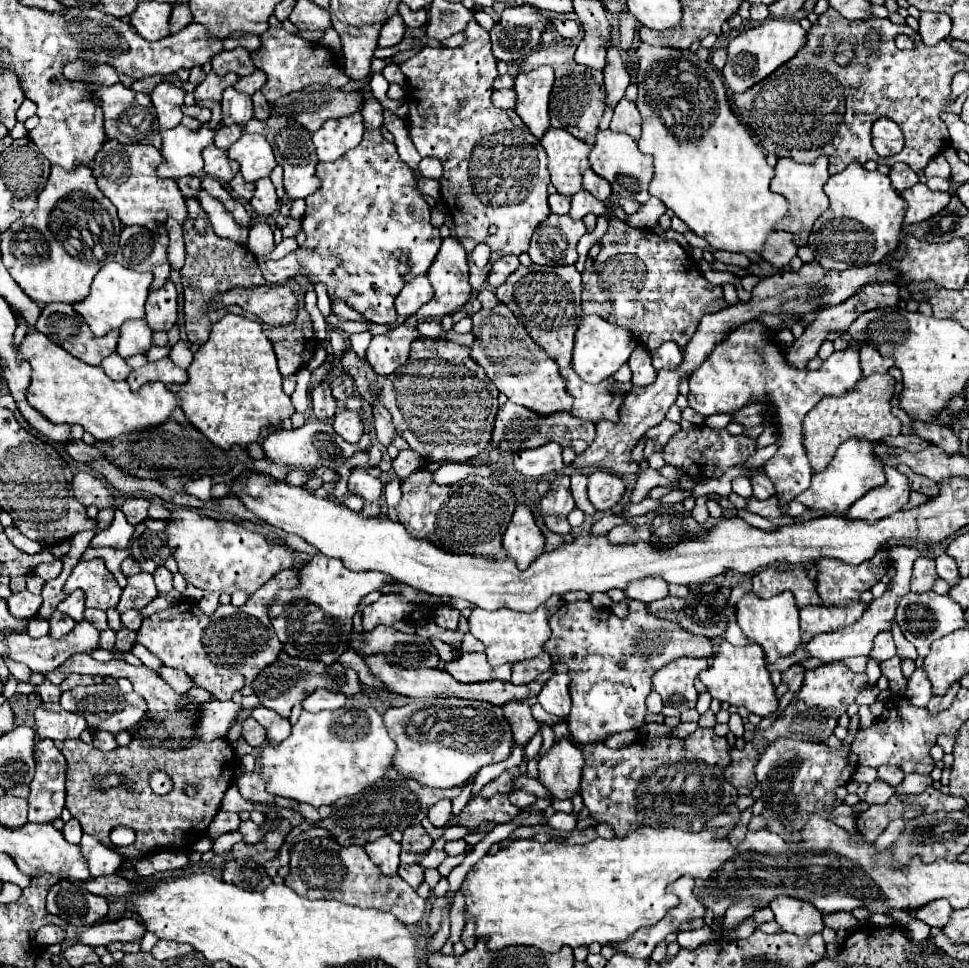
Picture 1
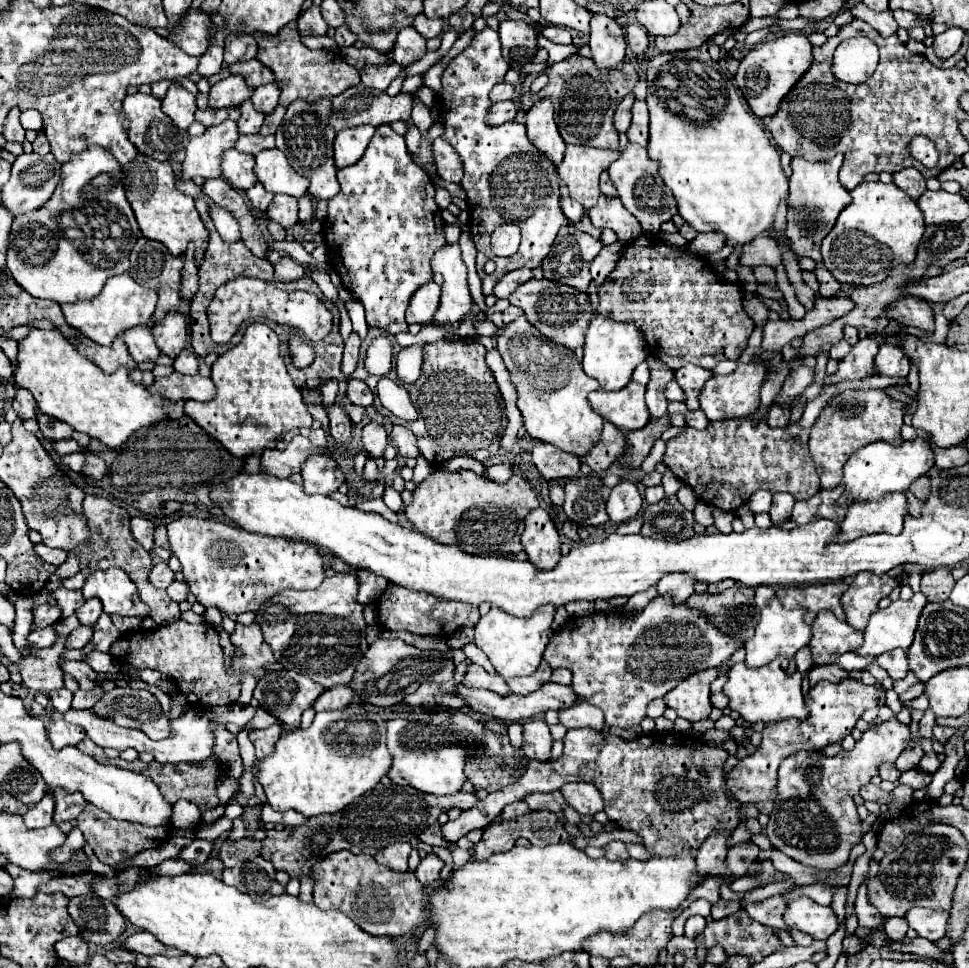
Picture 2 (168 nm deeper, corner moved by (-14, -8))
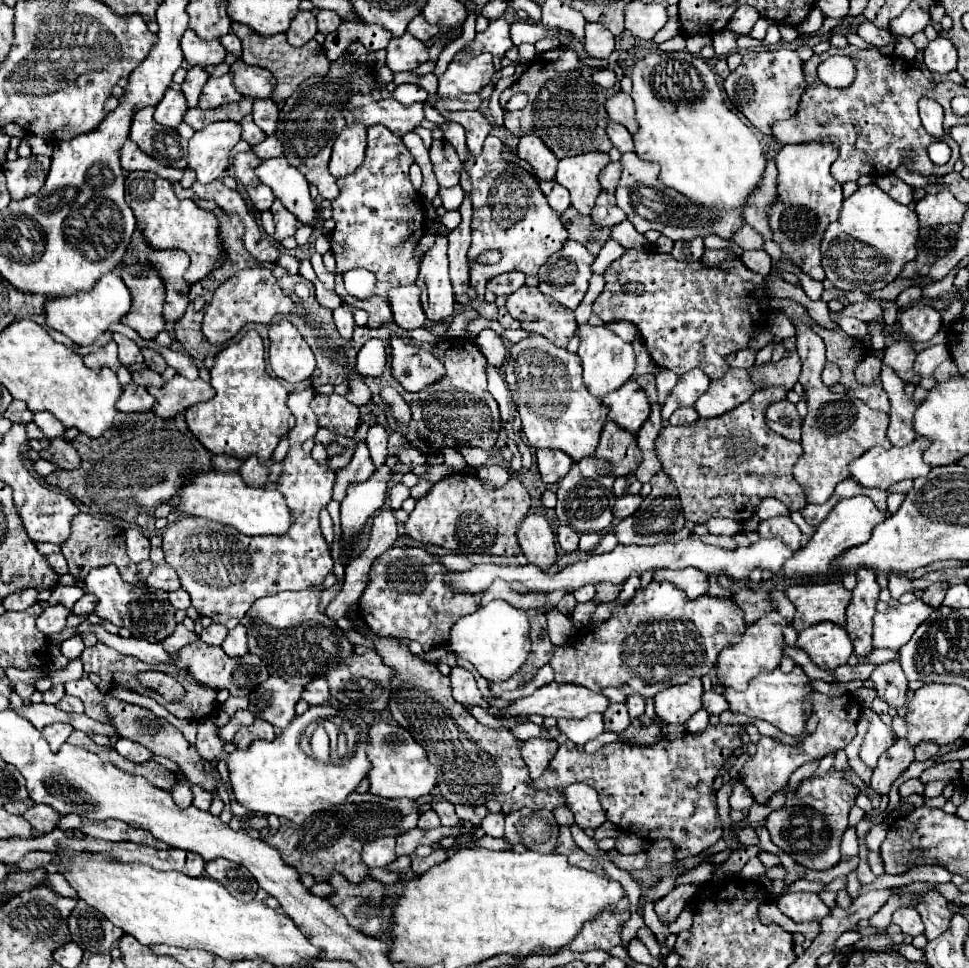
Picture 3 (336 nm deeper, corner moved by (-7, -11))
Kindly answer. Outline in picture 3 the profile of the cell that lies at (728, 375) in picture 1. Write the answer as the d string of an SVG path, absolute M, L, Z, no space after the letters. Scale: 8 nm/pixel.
M729 369L721 379L711 381L709 391L697 399L695 409L703 419L719 417L745 403L753 393L755 393L755 383L749 379L747 371Z

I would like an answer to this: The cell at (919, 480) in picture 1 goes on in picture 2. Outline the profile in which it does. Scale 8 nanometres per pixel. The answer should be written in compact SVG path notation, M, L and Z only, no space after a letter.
M920 476L920 478L916 478L908 490L910 490L916 498L926 500L928 494L930 494L930 476Z

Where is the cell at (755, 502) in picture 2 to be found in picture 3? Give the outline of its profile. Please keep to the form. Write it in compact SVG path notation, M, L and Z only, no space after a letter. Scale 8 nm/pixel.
M763 499L759 503L759 507L757 507L757 517L761 521L771 519L771 517L779 517L779 515L787 515L789 517L789 509L777 499Z

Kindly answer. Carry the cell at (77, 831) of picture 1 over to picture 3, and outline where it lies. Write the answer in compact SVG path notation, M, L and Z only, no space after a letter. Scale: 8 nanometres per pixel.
M31 851L31 853L27 853L27 855L23 857L23 861L15 863L15 867L31 871L31 869L39 869L39 867L45 867L45 865L47 865L49 861L51 861L51 855L49 855L49 853L41 853L41 851Z

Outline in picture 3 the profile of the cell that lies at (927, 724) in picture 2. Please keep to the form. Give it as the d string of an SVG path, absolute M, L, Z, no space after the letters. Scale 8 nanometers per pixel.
M899 739L881 755L881 761L877 763L871 775L871 787L881 795L889 793L891 785L907 771L911 763L913 763L913 747L903 739Z

